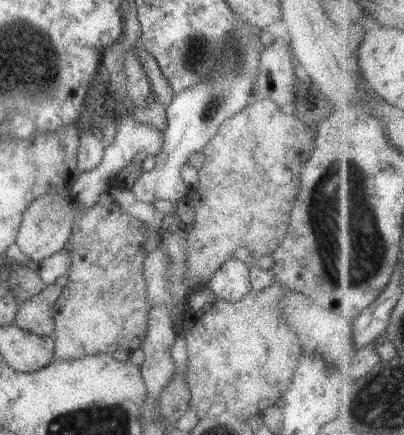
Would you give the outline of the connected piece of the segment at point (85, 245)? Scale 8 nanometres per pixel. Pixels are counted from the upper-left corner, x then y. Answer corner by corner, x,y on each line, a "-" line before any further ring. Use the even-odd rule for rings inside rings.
109,189
99,195
95,206
74,211
74,223
69,237
67,252
71,256
67,283
53,304
54,344
53,359
75,360
92,354
112,354
117,349
132,352
139,349
146,336
149,300
143,282
143,262
146,258
145,242
148,227
138,218
133,218
115,204

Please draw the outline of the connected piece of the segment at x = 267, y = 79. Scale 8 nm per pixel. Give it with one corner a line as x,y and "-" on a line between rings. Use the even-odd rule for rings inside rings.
281,38
261,48
251,94
257,100
272,100
280,109
292,114
290,108
295,104
297,76
292,69
289,46
279,40

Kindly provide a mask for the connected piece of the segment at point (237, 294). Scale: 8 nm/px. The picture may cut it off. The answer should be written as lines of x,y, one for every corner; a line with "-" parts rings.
227,259
210,276
208,286
215,299
238,301
251,291
248,267
241,260

